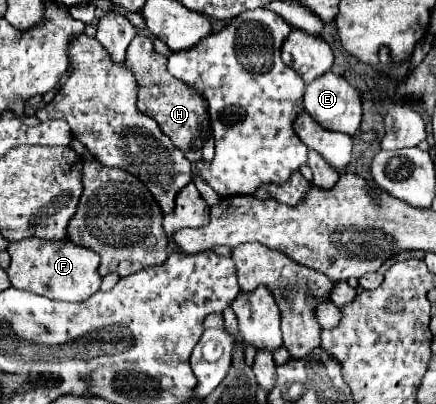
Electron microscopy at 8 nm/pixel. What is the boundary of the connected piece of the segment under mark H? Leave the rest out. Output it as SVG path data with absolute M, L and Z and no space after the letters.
M135 35L133 43L127 47L125 67L133 73L139 85L139 99L137 99L139 111L153 117L159 123L161 131L167 137L171 137L175 147L181 149L191 163L201 161L201 149L213 133L209 121L209 109L203 95L199 95L199 91L195 91L193 87L189 87L187 83L183 83L181 79L173 77L167 71L167 57L155 51L153 39L147 35Z

